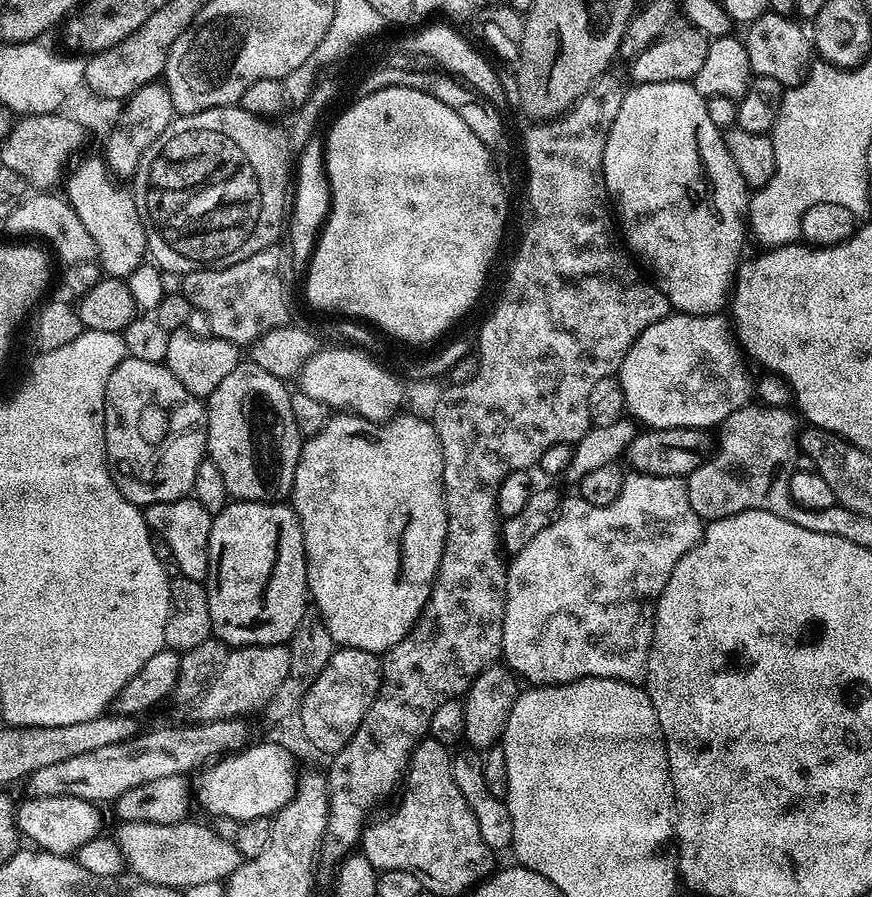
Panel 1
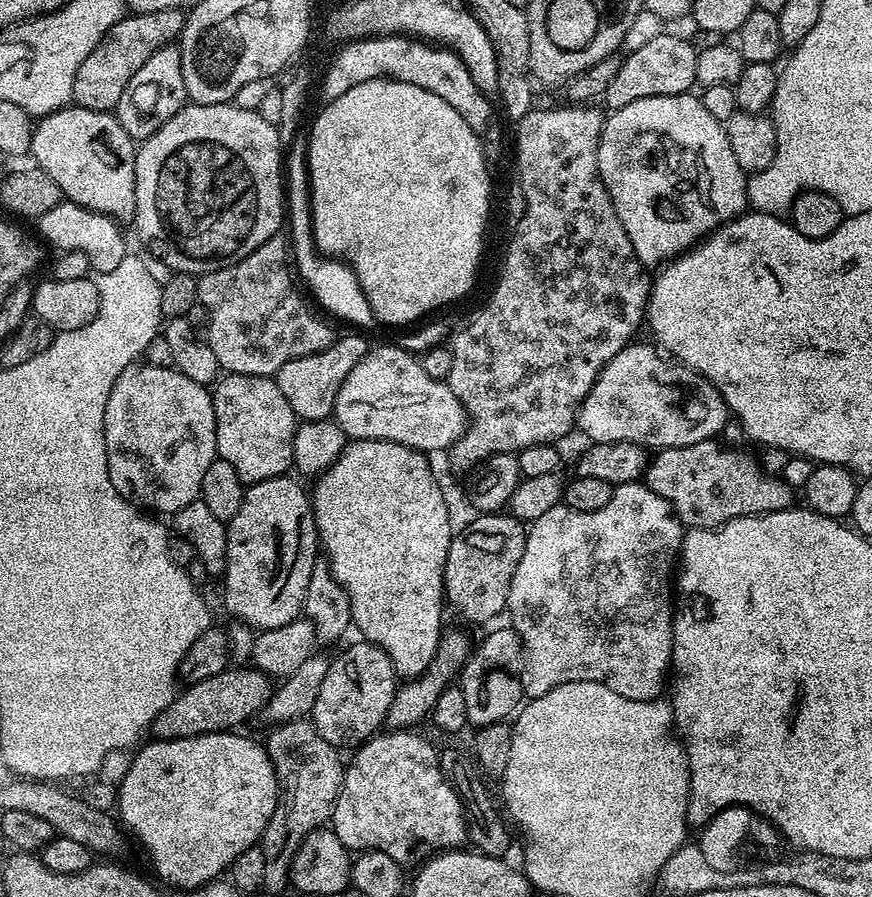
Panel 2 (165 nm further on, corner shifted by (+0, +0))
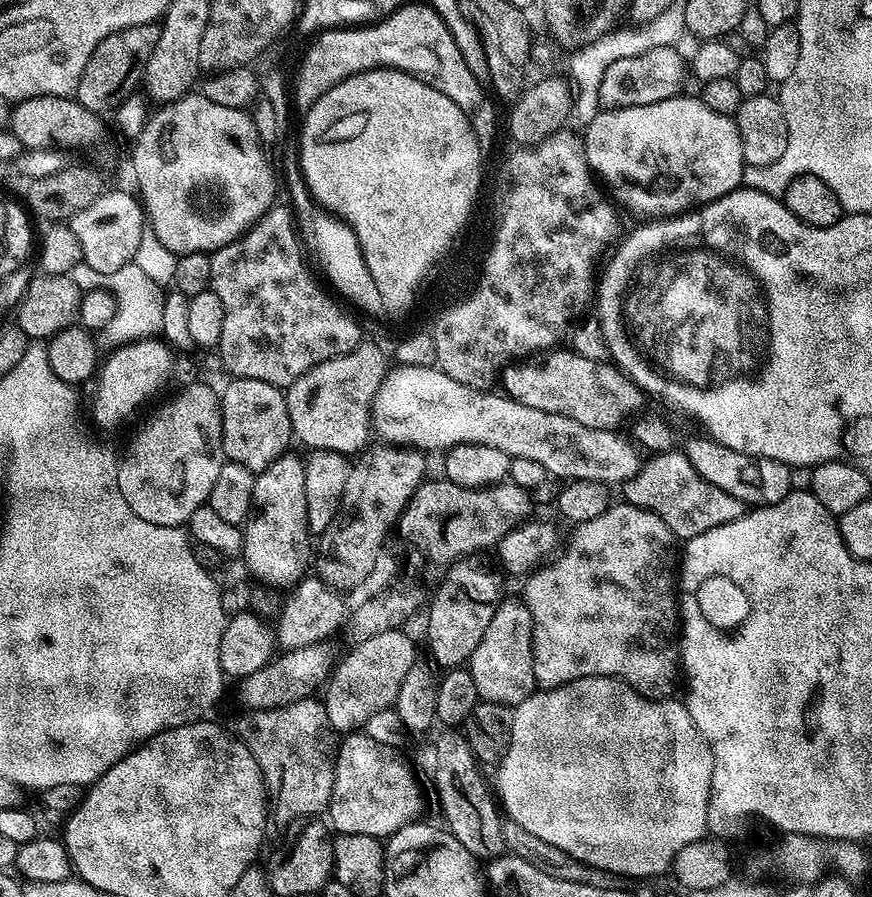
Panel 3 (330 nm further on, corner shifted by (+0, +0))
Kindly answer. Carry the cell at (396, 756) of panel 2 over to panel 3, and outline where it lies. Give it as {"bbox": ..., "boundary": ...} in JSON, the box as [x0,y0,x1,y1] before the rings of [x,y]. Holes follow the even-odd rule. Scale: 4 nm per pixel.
{"bbox":[326,734,420,838],"boundary":[[[348,734],[341,740],[344,741],[341,744],[339,741],[334,752],[336,758],[334,790],[326,809],[326,816],[331,827],[337,833],[366,834],[377,838],[387,838],[393,836],[398,830],[402,830],[404,824],[413,823],[420,812],[420,784],[416,781],[411,766],[400,757],[401,753],[390,746],[382,746],[374,742],[374,738],[363,734]]]}

